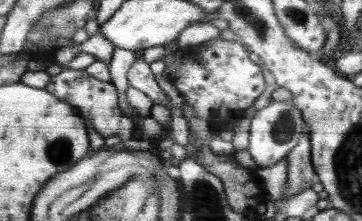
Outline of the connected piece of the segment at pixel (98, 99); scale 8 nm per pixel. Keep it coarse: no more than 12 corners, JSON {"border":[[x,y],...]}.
{"border":[[68,68],[45,89],[77,105],[105,139],[121,136],[124,118],[112,82]]}

